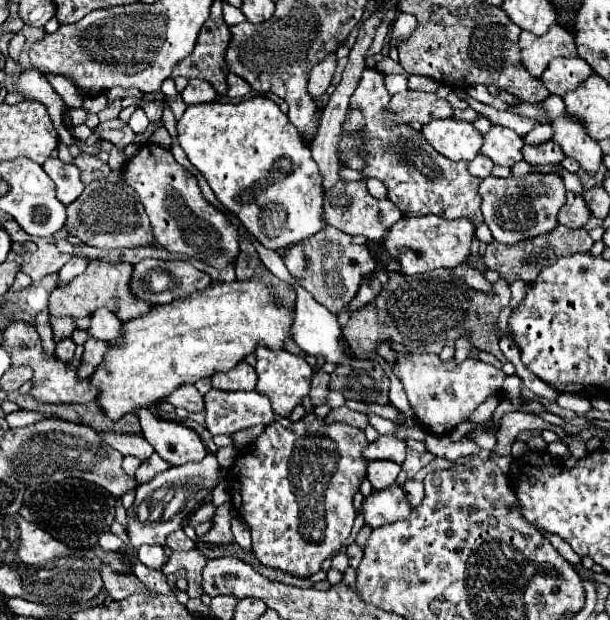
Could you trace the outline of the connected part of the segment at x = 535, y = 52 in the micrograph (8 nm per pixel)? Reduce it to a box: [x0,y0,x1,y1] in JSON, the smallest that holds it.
[519,25,577,77]

